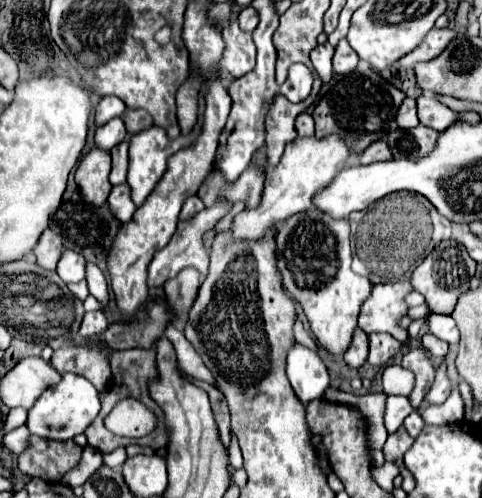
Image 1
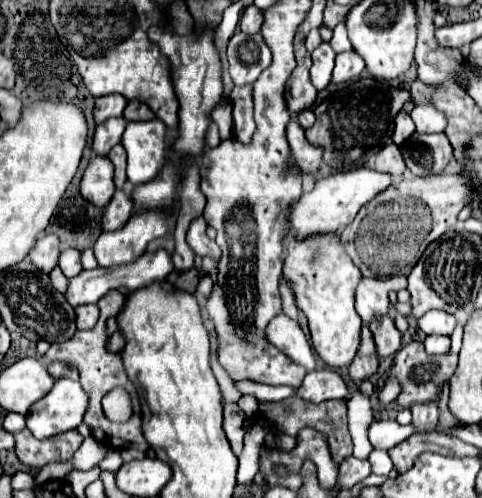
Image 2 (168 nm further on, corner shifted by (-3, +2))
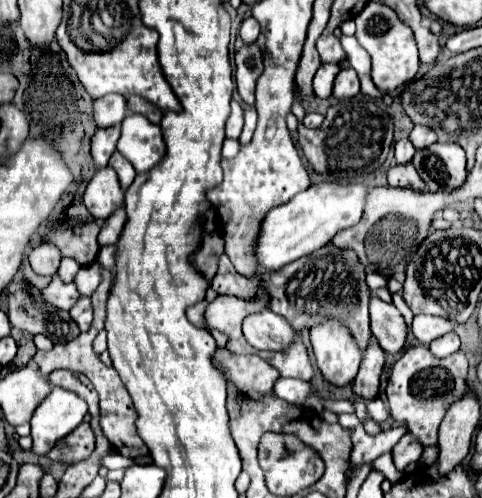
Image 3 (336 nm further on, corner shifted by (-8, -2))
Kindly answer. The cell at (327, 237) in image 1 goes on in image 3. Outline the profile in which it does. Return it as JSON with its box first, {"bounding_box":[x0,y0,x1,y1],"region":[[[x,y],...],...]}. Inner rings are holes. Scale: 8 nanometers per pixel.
{"bounding_box":[310,318,362,386],"region":[[[330,318],[316,324],[316,328],[310,328],[310,342],[316,364],[330,384],[346,386],[354,380],[360,368],[362,350],[340,320]]]}

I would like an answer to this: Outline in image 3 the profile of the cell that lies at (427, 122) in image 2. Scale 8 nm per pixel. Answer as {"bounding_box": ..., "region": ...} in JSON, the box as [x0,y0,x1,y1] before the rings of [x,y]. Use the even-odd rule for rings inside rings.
{"bounding_box":[410,124,436,150],"region":[[[418,124],[418,126],[414,126],[414,130],[410,132],[410,140],[412,140],[412,144],[414,144],[414,148],[416,150],[422,150],[422,148],[428,148],[430,144],[434,144],[436,142],[436,132],[432,132],[432,128],[428,128],[428,126],[422,126],[422,124]]]}

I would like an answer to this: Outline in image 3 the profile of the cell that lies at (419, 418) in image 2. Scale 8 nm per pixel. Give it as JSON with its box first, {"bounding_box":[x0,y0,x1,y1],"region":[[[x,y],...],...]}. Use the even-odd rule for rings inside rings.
{"bounding_box":[392,432,422,468],"region":[[[410,432],[394,446],[394,450],[392,450],[392,456],[394,456],[394,464],[398,466],[398,468],[402,468],[402,466],[408,466],[410,462],[414,462],[414,460],[420,460],[420,454],[422,454],[422,444],[420,444],[420,440],[416,440]]]}

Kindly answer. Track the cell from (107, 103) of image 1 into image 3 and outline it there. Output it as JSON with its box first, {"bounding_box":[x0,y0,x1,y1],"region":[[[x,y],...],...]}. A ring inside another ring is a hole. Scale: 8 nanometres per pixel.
{"bounding_box":[94,94,128,128],"region":[[[108,94],[104,98],[94,100],[94,120],[98,128],[110,128],[122,124],[124,116],[128,114],[126,98],[120,94]]]}

